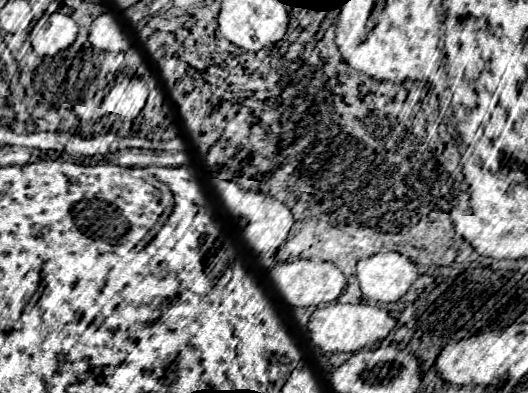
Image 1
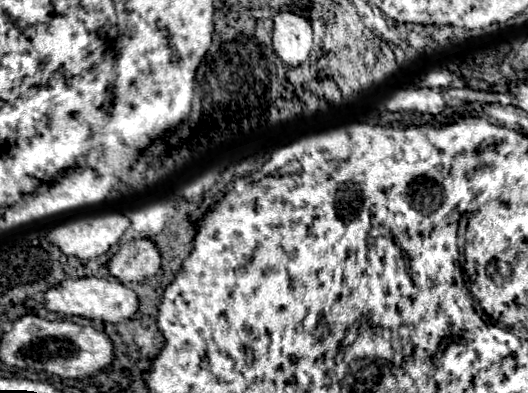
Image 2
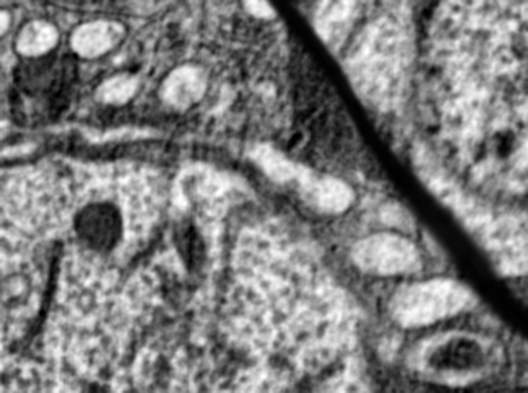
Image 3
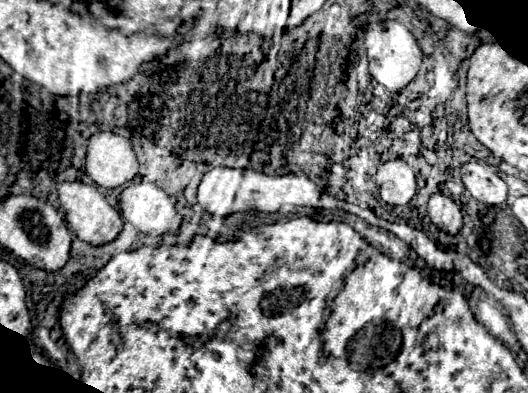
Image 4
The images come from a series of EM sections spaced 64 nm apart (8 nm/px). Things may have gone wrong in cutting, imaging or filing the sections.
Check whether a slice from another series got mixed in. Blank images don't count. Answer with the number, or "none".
none

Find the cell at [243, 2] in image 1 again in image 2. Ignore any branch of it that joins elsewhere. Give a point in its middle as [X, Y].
[293, 36]

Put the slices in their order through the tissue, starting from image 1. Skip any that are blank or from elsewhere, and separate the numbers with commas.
1, 4, 3, 2

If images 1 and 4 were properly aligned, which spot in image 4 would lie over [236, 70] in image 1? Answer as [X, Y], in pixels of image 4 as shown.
[368, 104]

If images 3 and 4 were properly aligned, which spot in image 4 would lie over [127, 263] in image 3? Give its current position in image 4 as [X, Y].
[324, 355]

